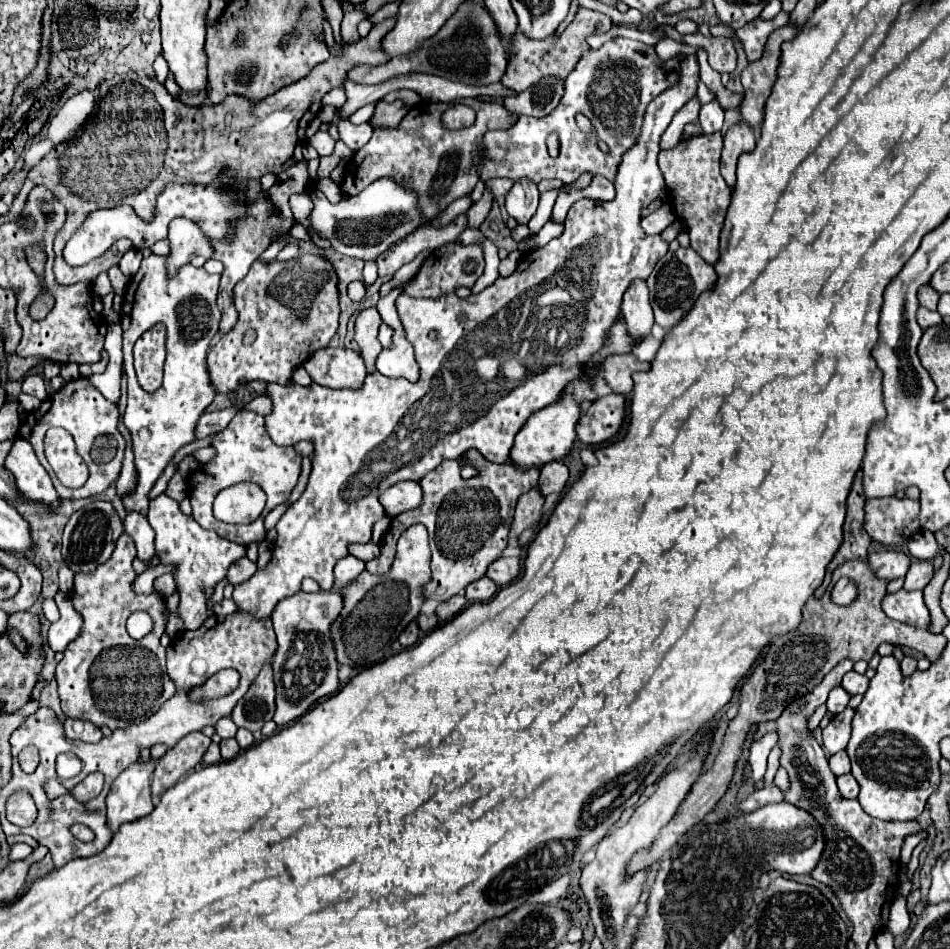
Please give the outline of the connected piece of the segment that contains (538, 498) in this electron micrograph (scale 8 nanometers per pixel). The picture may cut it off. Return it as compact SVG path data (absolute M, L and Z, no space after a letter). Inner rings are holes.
M531 489L529 493L521 495L517 509L515 509L515 515L513 515L509 537L519 537L527 527L531 527L535 521L539 521L543 503L545 503L545 499L539 493L539 489Z

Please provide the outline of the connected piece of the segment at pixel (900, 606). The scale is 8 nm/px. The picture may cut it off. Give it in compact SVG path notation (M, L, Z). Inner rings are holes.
M899 589L897 593L887 593L885 601L881 601L881 609L889 619L929 629L929 609L923 601L923 591L905 591Z

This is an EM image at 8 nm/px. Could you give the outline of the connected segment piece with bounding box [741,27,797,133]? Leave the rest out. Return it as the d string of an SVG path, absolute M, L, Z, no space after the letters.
M785 27L777 29L765 47L765 53L759 61L749 63L749 67L743 71L743 87L745 87L745 99L741 103L741 121L745 121L749 127L753 127L755 133L761 129L765 101L771 95L771 89L777 81L777 67L779 67L779 55L781 55L781 43L789 41L797 35L797 27Z

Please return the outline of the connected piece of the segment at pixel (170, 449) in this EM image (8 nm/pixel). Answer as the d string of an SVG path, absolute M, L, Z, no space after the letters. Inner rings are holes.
M149 255L143 259L139 271L131 277L125 291L123 309L121 309L121 327L123 327L123 355L125 355L125 373L127 373L127 409L123 415L125 427L131 431L133 453L137 465L137 489L123 499L127 511L147 513L149 499L147 493L173 459L173 455L195 439L195 423L201 413L211 405L217 391L209 381L205 357L209 341L219 329L221 311L217 307L219 293L219 275L209 275L205 269L197 269L191 263L185 265L177 277L167 279L165 257ZM151 319L165 325L165 377L163 385L155 393L147 393L137 385L133 371L133 345L139 335L151 329Z

